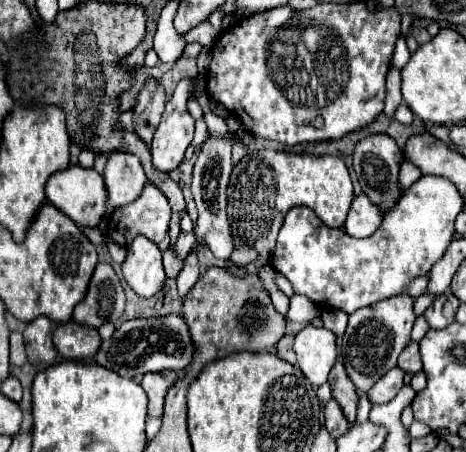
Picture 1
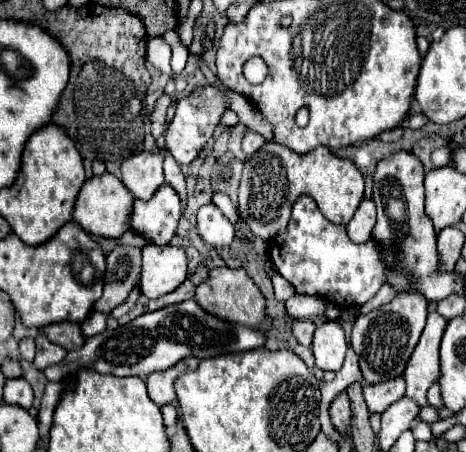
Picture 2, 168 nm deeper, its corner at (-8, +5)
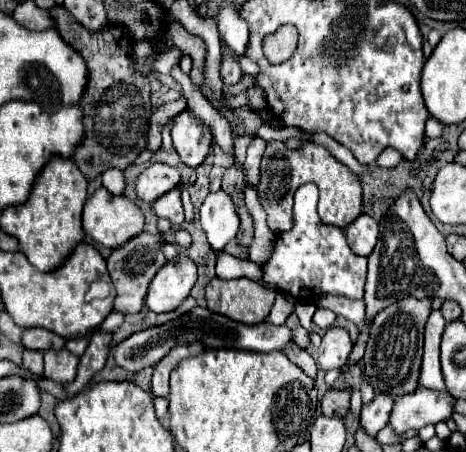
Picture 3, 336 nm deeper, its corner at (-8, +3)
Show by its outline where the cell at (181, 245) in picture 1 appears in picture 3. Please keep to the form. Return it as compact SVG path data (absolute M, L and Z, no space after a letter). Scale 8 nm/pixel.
M224 188L210 192L204 198L200 206L200 222L214 252L222 252L226 244L236 236L240 220L232 196L224 192Z

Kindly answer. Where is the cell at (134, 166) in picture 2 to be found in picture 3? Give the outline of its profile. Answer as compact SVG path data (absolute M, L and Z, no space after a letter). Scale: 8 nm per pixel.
M158 162L140 174L136 182L136 194L144 202L154 202L166 192L170 192L178 182L180 182L178 168Z

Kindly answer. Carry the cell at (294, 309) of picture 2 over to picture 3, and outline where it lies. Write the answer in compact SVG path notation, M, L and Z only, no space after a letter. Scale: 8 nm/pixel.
M278 292L276 302L274 302L274 306L272 306L270 314L268 314L268 322L270 322L270 324L276 324L276 326L284 324L286 318L290 316L290 312L294 310L294 302L296 302L296 300L294 300L292 296L286 296L286 294Z

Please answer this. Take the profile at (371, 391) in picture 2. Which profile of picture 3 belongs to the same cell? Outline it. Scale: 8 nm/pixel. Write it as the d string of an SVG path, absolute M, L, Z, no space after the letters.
M378 394L370 404L366 404L360 412L360 428L368 432L368 436L376 436L388 424L394 400L388 394Z

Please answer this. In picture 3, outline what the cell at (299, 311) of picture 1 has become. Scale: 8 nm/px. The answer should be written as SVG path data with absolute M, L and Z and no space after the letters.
M220 252L218 254L218 262L216 262L216 276L222 280L232 280L232 278L240 278L240 276L248 276L250 280L256 280L260 284L264 284L264 280L260 278L260 266L250 262L250 260L238 260L234 256L230 256L228 252Z

